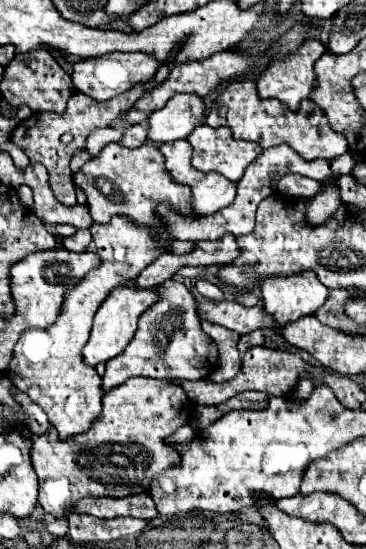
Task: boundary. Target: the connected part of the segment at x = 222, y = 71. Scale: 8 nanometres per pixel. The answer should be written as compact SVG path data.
M219 52L219 54L213 54L209 58L203 58L203 60L195 60L195 62L183 62L183 64L175 64L169 72L169 76L157 84L151 92L145 92L137 102L135 106L127 112L125 116L125 122L129 124L139 124L139 122L145 122L147 120L147 114L151 114L153 110L159 110L163 108L163 104L173 96L173 94L179 94L179 92L191 92L191 94L197 94L197 96L207 96L209 92L213 92L219 82L223 80L229 80L231 76L235 74L241 74L241 72L247 72L253 68L253 62L243 56L243 54L237 54L237 52Z

